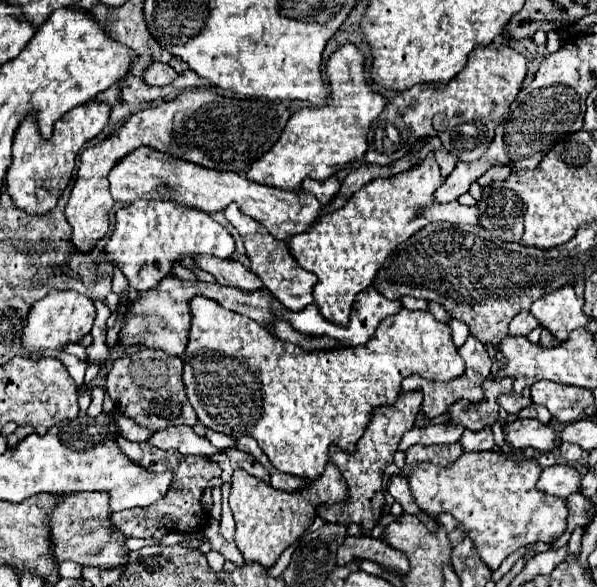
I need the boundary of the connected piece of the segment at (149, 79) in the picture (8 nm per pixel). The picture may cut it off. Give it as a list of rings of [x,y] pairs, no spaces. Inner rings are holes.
[[[151,64],[143,72],[143,80],[151,86],[163,86],[177,78],[177,72],[169,64]]]

